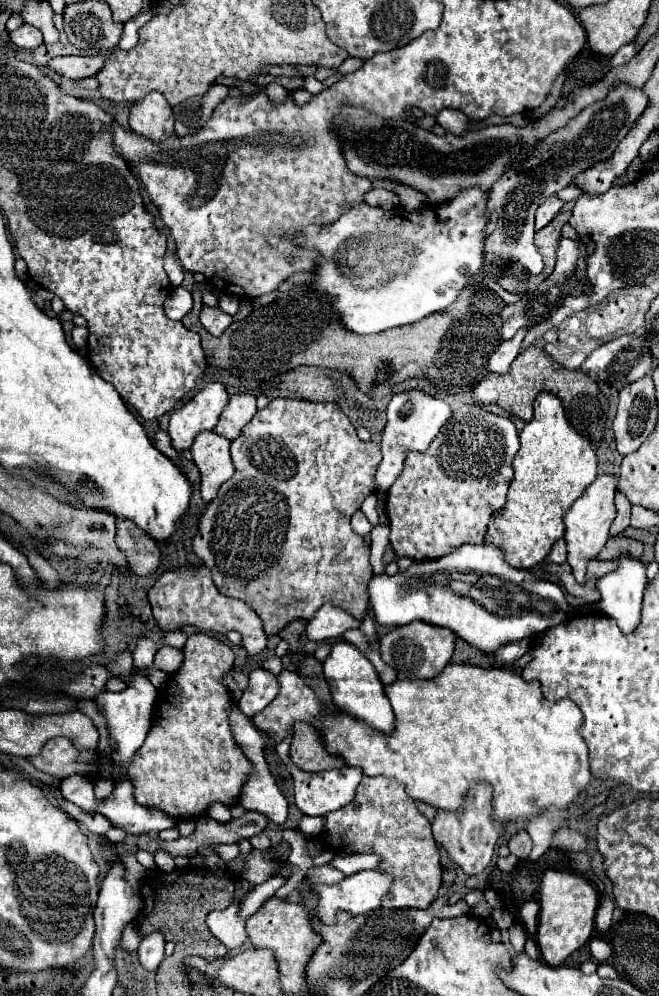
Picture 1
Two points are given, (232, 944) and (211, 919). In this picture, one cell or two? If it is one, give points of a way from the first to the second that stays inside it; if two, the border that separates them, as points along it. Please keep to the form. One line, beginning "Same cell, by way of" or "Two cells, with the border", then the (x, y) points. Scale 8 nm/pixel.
Same cell, by way of (226, 930)

